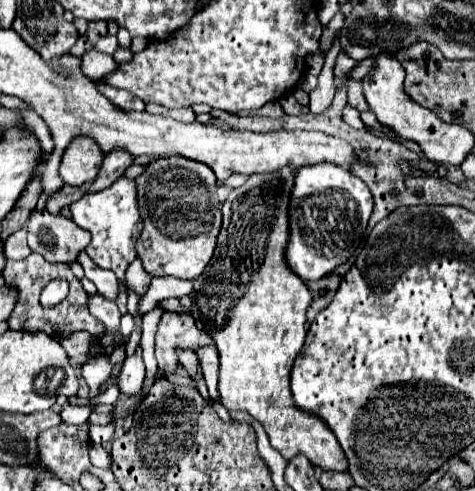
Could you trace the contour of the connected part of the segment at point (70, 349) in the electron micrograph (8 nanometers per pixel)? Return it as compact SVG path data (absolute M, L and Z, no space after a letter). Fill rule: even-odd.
M73 331L73 335L59 335L57 341L65 347L67 355L75 359L79 365L87 361L89 343L91 343L91 335L87 331Z

